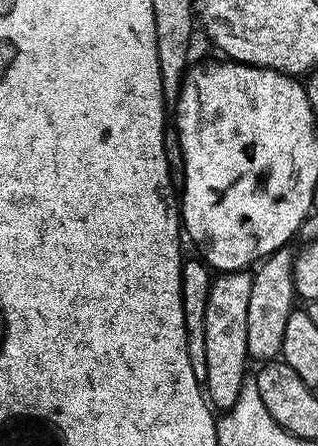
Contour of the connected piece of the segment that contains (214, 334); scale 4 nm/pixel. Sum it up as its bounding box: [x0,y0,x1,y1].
[204,270,253,412]

